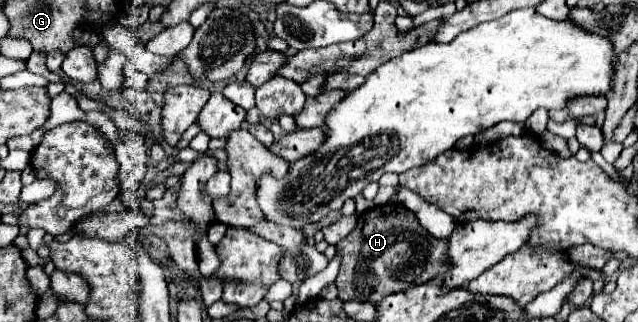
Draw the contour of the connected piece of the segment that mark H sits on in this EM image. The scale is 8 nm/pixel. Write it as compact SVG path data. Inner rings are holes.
M390 202L374 206L358 216L356 228L336 244L336 254L342 256L336 288L340 300L380 302L384 296L424 284L436 276L444 276L446 240L436 240L420 226L418 218L402 204Z

